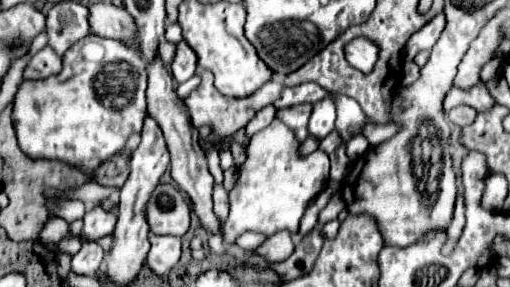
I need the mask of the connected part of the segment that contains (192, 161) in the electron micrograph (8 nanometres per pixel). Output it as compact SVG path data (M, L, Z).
M152 59L150 65L146 67L148 71L148 113L156 119L156 123L160 125L166 143L168 143L168 151L172 157L172 179L178 183L178 187L190 197L192 201L192 209L198 215L200 225L212 233L212 235L222 235L222 223L220 219L214 215L212 211L212 187L214 187L214 177L208 171L208 163L206 163L206 155L198 143L198 135L196 129L190 123L188 117L188 107L184 105L184 101L176 95L174 91L174 77L170 75L170 69L164 67L162 59Z

